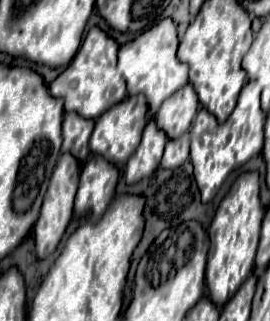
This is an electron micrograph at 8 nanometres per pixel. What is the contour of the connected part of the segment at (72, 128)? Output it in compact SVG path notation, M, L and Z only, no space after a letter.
M66 113L62 123L62 151L70 151L78 161L90 157L90 131L94 129L94 119L82 119L80 115Z

